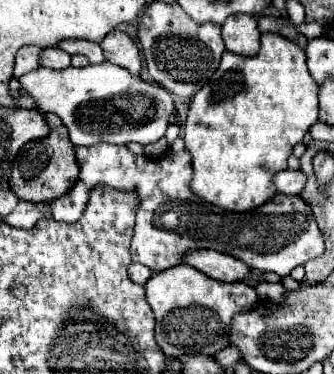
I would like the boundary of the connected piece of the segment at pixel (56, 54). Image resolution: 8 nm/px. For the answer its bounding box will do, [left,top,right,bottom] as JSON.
[39,47,71,71]

